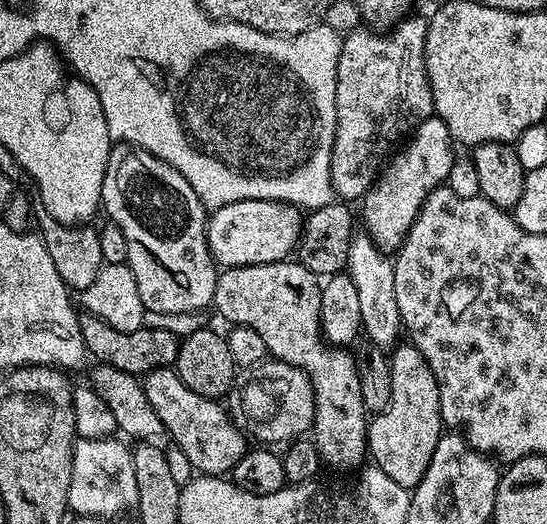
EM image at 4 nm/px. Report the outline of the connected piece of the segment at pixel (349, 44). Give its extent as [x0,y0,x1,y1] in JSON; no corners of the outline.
[330,17,434,199]

